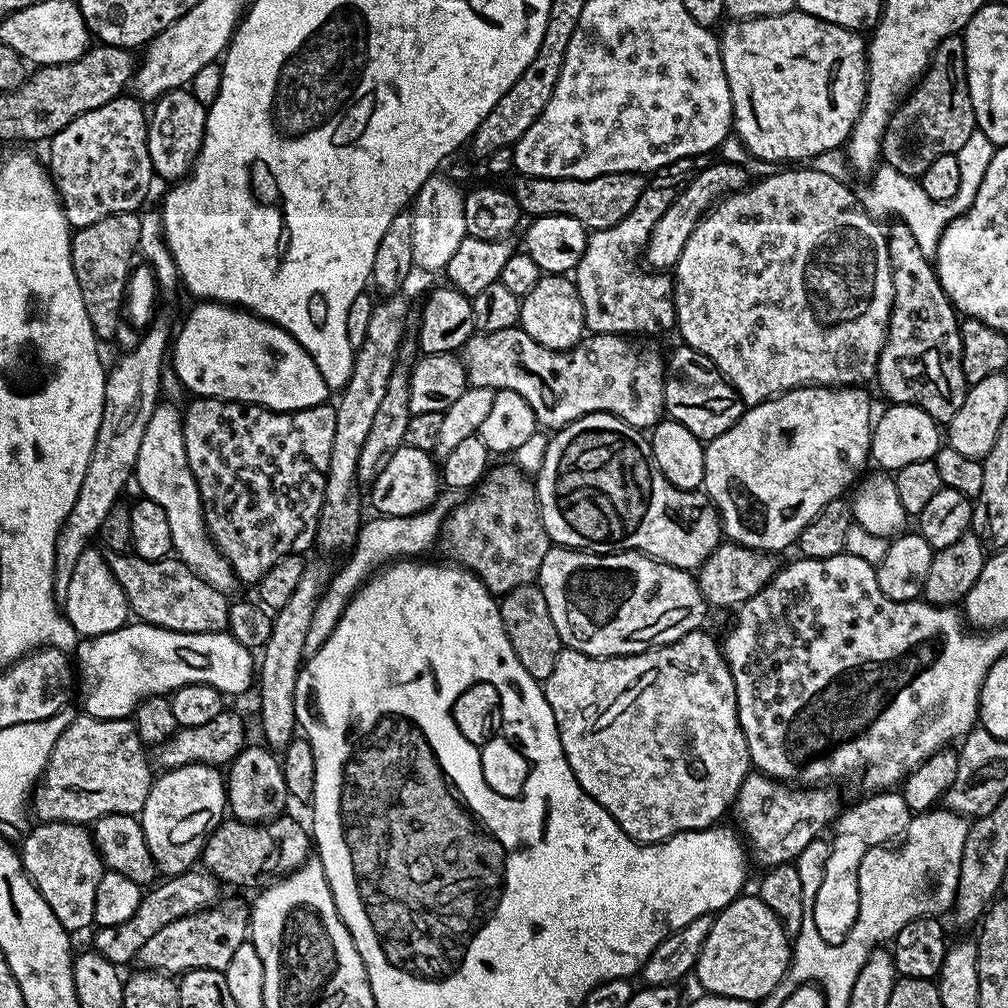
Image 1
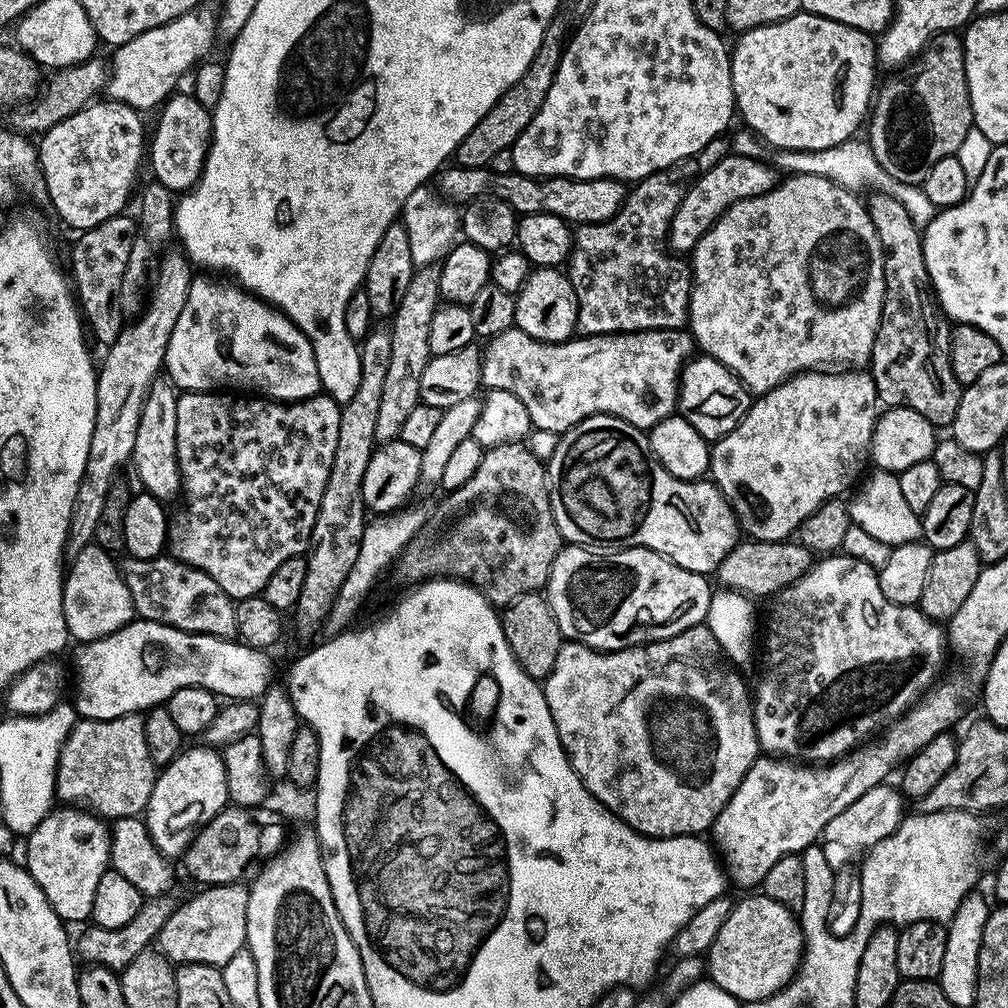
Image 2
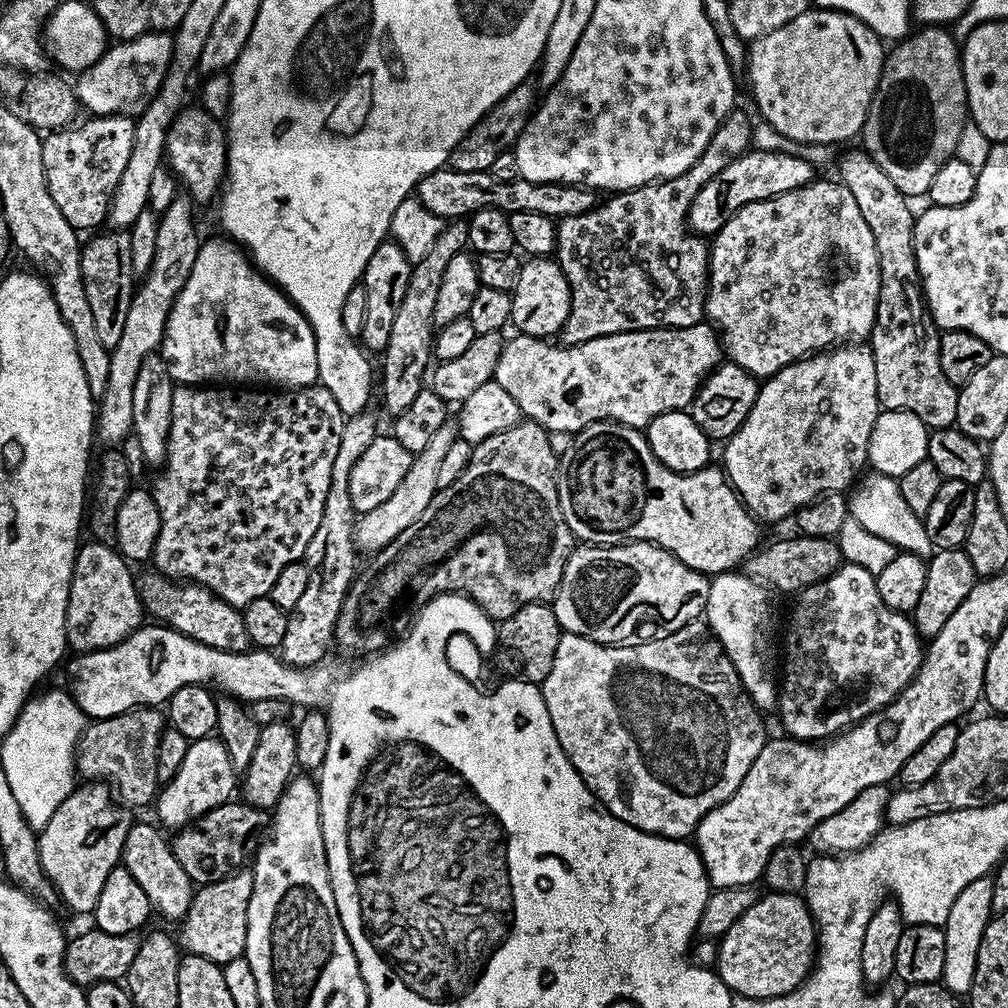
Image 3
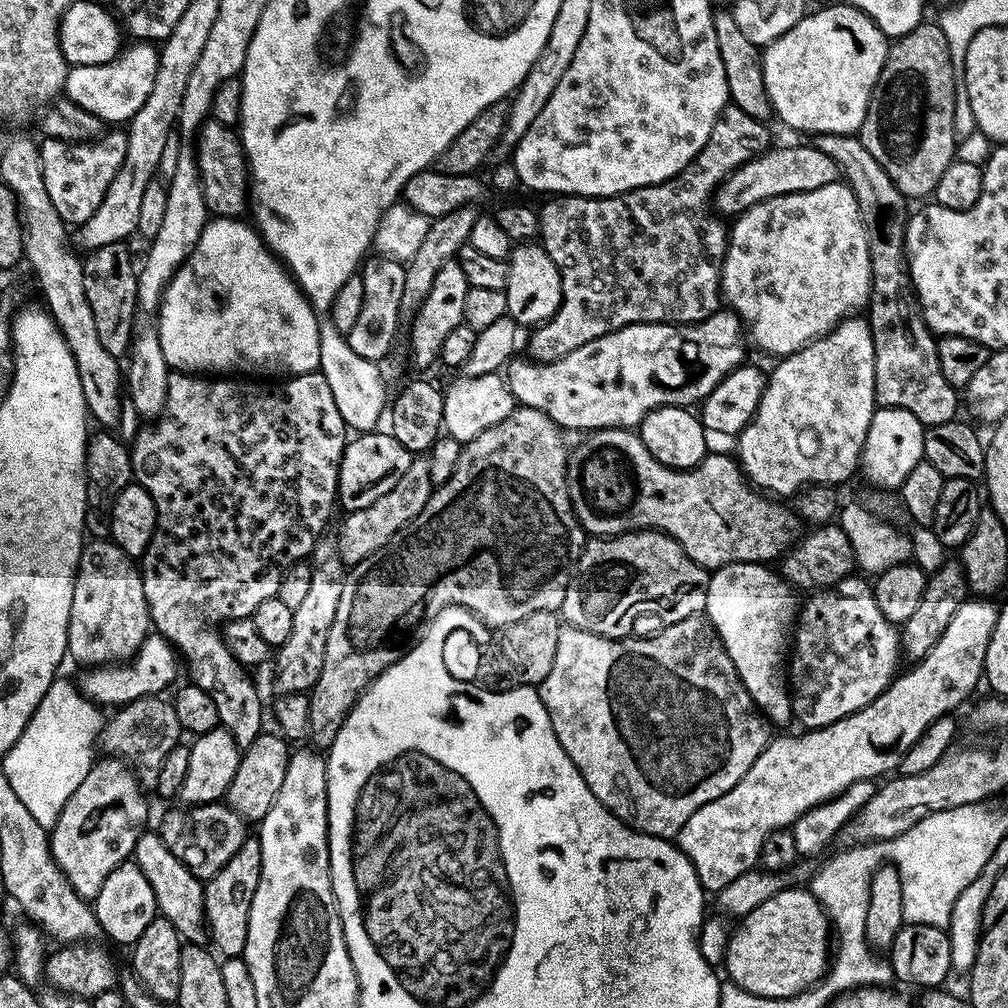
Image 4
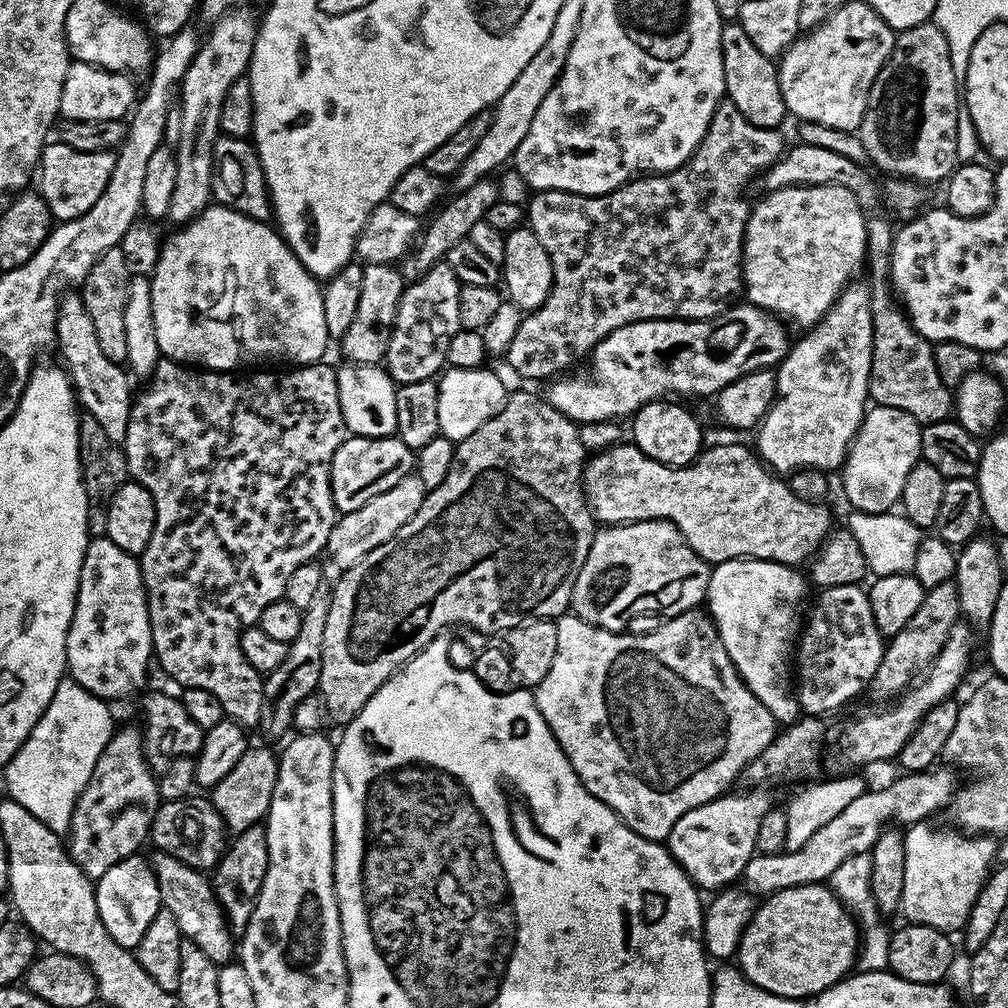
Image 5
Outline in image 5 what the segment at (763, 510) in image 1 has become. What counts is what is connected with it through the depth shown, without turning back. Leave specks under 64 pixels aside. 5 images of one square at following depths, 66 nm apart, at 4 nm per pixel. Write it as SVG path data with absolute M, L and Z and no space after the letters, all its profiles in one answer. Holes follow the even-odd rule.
M849 282L849 284L841 290L840 296L832 303L830 310L820 319L820 323L813 324L811 328L803 333L804 337L802 337L797 344L795 341L795 343L789 347L788 352L784 355L784 359L780 361L777 367L775 402L771 404L770 410L758 426L756 432L756 434L758 434L758 440L755 447L760 459L778 474L790 474L805 468L817 468L823 472L831 472L830 470L834 469L837 471L843 465L848 454L848 448L852 444L852 440L856 436L861 422L864 420L864 414L868 408L870 362L872 361L872 315L870 314L872 289L867 283L856 283L857 282Z

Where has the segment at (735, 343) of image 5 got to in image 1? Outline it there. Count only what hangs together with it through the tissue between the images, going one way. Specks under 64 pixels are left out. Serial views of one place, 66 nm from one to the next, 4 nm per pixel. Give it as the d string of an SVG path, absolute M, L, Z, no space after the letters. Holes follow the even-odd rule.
M517 326L515 328L507 328L506 330L494 330L493 332L476 332L462 349L462 361L464 363L465 374L468 376L468 384L474 388L490 388L493 390L514 390L514 394L522 394L522 398L526 398L526 402L530 402L530 410L534 410L537 425L544 424L551 430L559 430L567 426L570 422L574 422L578 418L582 418L586 414L594 414L595 412L605 412L606 414L614 414L618 419L624 420L630 426L641 430L651 430L660 423L665 415L664 410L664 370L665 361L660 360L660 356L656 352L635 352L630 345L627 344L625 337L620 334L592 334L587 338L567 348L565 352L555 352L546 346L542 346L538 342L534 342L534 338L530 338L530 334L526 334L524 329Z

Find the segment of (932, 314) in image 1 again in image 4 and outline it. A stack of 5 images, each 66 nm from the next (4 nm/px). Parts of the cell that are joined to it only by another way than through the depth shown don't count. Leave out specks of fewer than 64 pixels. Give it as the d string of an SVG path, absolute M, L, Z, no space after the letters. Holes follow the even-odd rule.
M822 134L816 136L815 147L820 148L840 167L841 175L858 198L858 210L866 230L870 250L872 293L868 296L866 319L874 342L874 382L876 402L882 408L910 410L922 425L941 424L957 419L957 389L946 382L942 366L938 366L937 337L920 310L912 275L908 272L908 254L904 250L909 201L894 186L890 174L878 166L878 158L866 150L859 135Z

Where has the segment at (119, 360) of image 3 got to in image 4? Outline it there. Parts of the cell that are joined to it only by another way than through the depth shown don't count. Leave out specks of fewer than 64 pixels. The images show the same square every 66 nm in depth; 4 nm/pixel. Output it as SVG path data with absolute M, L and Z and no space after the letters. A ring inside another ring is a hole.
M184 146L178 154L178 166L172 180L166 184L166 214L162 214L162 222L158 234L150 237L152 244L144 256L144 265L139 265L136 274L136 303L141 309L155 313L160 306L160 299L174 274L188 260L194 250L202 230L208 224L210 213L206 206L206 198L202 194L200 171L196 165L196 153L191 147Z

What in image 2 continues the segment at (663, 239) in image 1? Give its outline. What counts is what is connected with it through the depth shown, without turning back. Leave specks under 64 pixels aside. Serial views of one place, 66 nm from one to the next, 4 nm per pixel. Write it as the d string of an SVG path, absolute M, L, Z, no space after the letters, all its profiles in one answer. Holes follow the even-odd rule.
M729 154L718 162L707 165L705 172L684 188L684 197L674 210L674 218L668 227L667 247L676 254L688 254L695 248L696 243L706 234L708 227L715 222L734 202L749 200L758 194L766 194L778 183L778 172L770 163L755 160L754 158Z

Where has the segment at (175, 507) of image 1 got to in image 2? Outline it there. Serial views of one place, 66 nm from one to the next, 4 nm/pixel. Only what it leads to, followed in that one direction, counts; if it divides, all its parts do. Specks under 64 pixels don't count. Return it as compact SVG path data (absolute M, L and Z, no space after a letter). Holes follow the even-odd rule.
M157 378L149 386L145 405L142 406L130 464L131 467L136 467L136 476L140 479L139 487L165 502L171 502L175 496L177 499L182 492L180 467L178 466L178 446L176 445L177 434L178 389L171 380Z

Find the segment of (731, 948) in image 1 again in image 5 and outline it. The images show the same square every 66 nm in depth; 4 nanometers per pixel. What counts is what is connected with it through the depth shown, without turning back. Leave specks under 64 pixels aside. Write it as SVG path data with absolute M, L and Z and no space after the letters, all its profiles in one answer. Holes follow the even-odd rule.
M824 884L771 893L741 934L738 967L745 979L776 997L816 998L853 971L862 933L853 913Z

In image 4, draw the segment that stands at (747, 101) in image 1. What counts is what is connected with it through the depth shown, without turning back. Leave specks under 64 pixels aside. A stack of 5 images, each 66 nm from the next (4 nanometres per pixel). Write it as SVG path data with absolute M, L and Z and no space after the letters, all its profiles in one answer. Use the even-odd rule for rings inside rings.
M839 2L829 8L820 8L817 12L809 11L798 22L798 26L786 30L782 38L770 42L762 52L766 94L772 103L775 119L780 119L786 127L796 132L812 132L816 136L851 136L859 133L872 91L878 82L878 74L882 74L882 66L888 57L889 47L890 40L878 25L853 5Z

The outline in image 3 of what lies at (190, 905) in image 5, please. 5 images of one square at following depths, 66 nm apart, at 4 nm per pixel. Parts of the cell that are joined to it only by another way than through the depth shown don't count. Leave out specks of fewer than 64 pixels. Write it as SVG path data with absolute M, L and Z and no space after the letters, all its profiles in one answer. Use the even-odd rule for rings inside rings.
M133 823L132 829L126 834L122 866L134 874L134 882L142 886L146 898L157 913L161 912L168 920L180 922L192 904L194 885L186 870L178 866L178 858L174 858L169 841L160 837L161 829L155 823L152 824Z

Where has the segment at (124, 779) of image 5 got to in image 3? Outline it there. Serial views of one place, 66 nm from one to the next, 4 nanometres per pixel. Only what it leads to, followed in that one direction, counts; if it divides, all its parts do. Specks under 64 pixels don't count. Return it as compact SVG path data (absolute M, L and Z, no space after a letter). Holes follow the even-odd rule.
M81 783L72 789L62 806L54 810L50 822L38 832L40 868L55 895L61 896L65 906L76 912L95 913L98 894L102 894L110 870L121 863L126 834L134 823L133 813L119 803L112 804L112 796L114 800L113 789L107 783Z

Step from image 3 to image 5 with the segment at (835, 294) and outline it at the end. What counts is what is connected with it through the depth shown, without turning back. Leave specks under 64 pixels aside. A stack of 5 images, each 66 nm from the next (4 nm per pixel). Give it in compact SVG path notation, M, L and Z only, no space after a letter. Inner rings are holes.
M833 184L780 188L763 197L760 205L753 207L744 231L744 262L742 265L742 288L748 296L747 303L764 308L785 321L793 320L807 330L830 310L840 296L841 290L861 270L866 260L868 243L865 209L856 201L850 190Z

